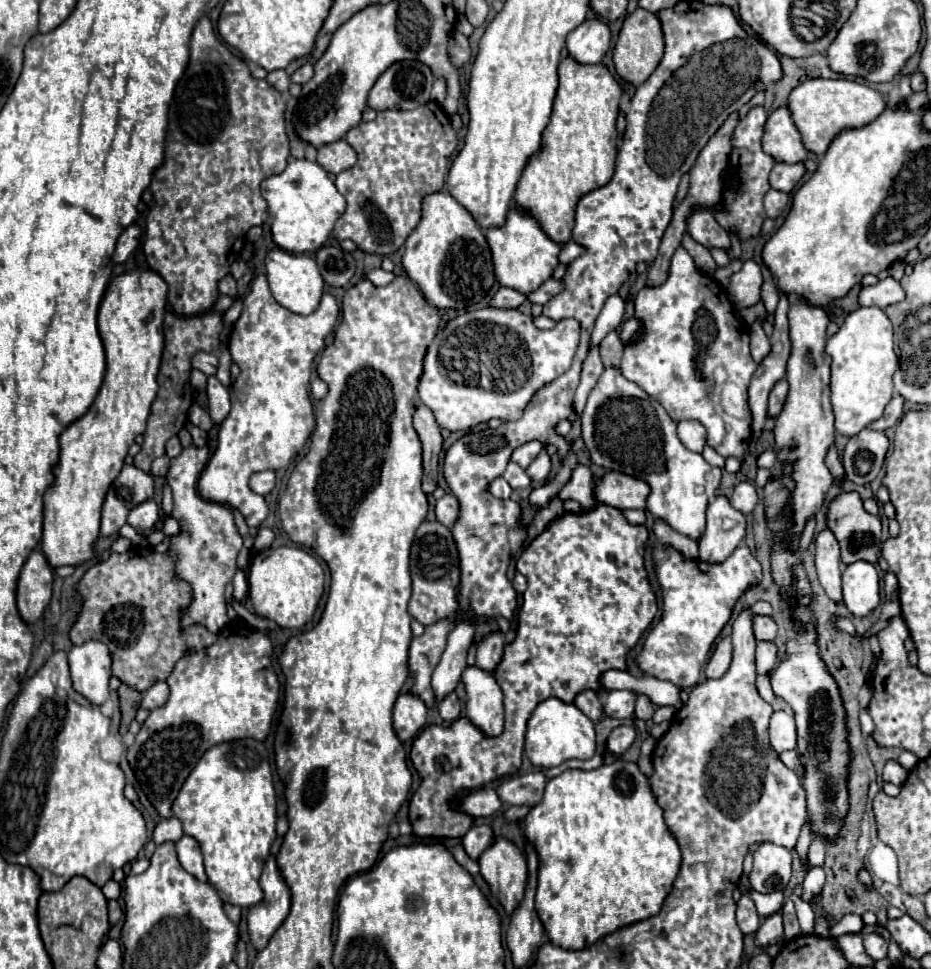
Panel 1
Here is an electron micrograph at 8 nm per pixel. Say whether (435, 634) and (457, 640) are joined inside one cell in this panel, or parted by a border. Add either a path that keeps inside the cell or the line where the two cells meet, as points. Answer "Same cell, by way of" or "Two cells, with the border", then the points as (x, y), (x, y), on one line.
Two cells, with the border (437, 701), (436, 694), (433, 692), (431, 678), (434, 669), (440, 662), (442, 653), (446, 648), (448, 635), (452, 632), (454, 625)

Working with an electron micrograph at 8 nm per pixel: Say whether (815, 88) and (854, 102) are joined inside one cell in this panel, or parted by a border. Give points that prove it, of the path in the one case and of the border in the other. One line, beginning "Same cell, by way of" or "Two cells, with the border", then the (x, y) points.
Same cell, by way of (844, 90)

